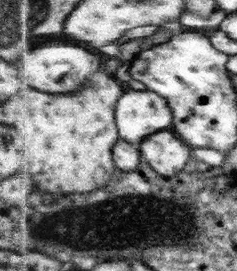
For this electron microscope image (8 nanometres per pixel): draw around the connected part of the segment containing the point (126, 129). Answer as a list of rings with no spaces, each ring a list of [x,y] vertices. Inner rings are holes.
[[[145,89],[123,94],[118,102],[116,120],[120,136],[138,146],[138,142],[150,134],[172,130],[175,117],[167,98]]]

